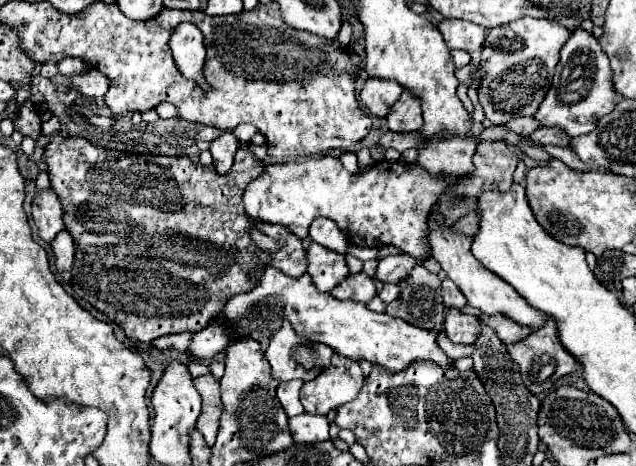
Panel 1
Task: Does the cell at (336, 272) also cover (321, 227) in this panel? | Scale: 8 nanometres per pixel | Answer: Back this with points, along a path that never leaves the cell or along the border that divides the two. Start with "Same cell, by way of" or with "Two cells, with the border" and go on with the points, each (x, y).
Two cells, with the border (312, 242), (316, 242), (316, 244), (319, 244), (320, 246), (327, 248), (328, 250), (332, 250), (332, 252), (337, 252), (338, 254), (345, 255)

